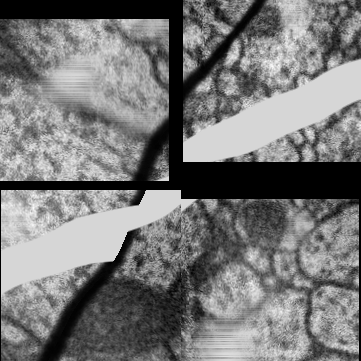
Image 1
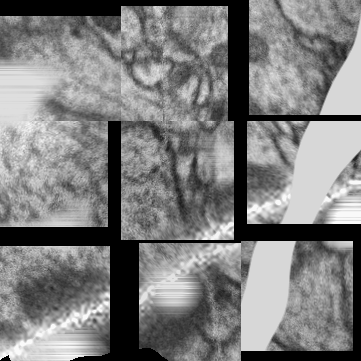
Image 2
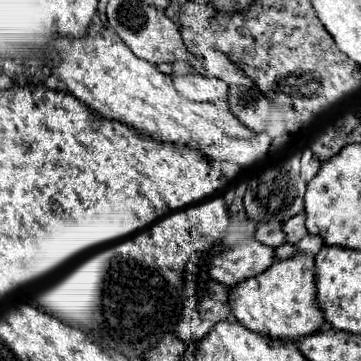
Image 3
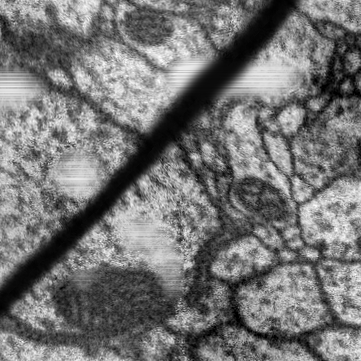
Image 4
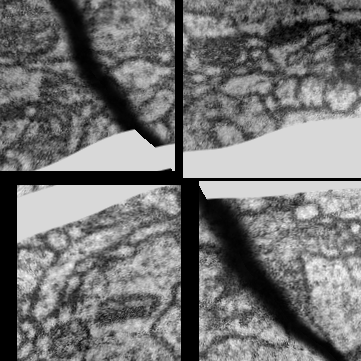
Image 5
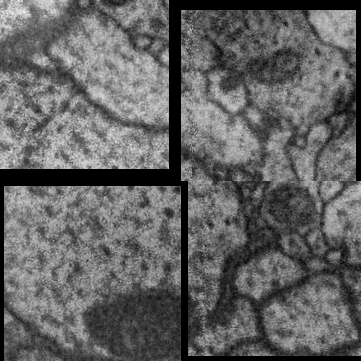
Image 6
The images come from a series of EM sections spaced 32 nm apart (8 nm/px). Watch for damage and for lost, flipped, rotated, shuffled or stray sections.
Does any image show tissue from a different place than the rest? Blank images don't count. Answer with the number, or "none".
5

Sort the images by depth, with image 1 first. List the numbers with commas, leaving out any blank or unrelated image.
1, 2, 3, 4, 6

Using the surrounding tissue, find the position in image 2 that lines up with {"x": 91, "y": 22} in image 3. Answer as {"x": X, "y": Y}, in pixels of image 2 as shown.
{"x": 66, "y": 21}

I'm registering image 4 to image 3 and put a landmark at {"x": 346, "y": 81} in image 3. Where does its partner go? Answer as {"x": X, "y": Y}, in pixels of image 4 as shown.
{"x": 292, "y": 31}

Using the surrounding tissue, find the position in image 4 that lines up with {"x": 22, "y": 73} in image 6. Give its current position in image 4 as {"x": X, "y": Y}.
{"x": 45, "y": 97}

